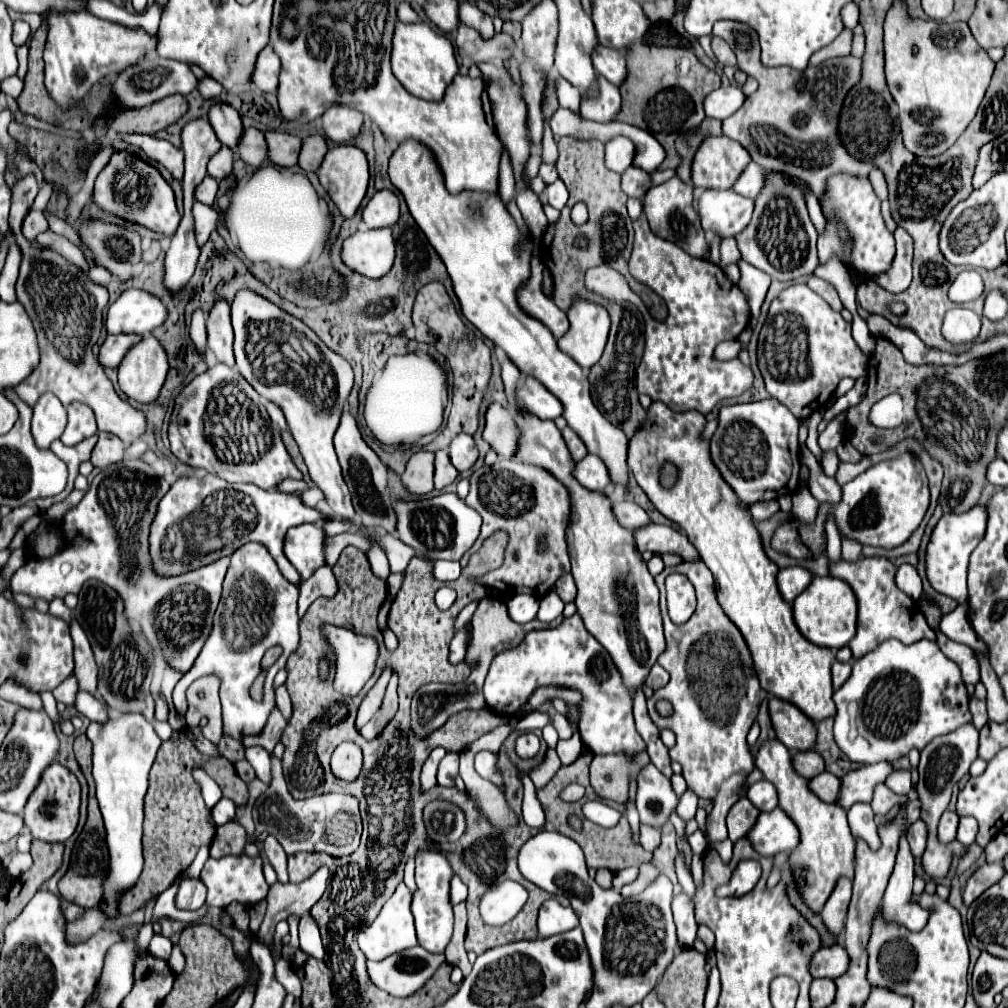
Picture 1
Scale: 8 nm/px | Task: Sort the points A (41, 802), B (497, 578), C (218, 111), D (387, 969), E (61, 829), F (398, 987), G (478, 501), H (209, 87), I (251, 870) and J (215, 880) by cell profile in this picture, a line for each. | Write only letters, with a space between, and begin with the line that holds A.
A E
B G
C
D F
H
I J

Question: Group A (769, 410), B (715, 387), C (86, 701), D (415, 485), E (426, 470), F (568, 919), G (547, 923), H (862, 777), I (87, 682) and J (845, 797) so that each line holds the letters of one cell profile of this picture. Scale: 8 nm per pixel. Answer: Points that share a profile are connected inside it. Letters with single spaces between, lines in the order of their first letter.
A
B
C
D E
F G
H J
I

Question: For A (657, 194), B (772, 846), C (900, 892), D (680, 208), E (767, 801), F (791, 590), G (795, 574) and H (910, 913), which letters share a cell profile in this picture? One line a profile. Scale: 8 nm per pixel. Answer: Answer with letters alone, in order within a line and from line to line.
A D
B
C H
E
F G

